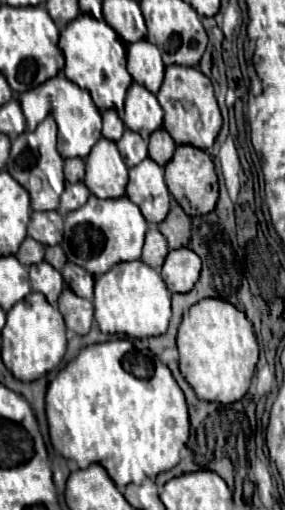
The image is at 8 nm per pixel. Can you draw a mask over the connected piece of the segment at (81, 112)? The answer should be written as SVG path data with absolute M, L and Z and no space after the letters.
M63 73L45 81L43 85L39 85L35 89L25 91L23 95L19 95L19 101L21 101L23 113L27 117L29 131L33 131L37 127L37 123L43 121L43 117L53 115L53 119L59 125L57 149L63 159L67 159L67 157L85 159L89 155L89 151L93 149L93 145L101 139L101 113L99 113L99 109L93 105L89 93L85 93L83 89L77 89L77 85L73 85L73 81L69 81Z

